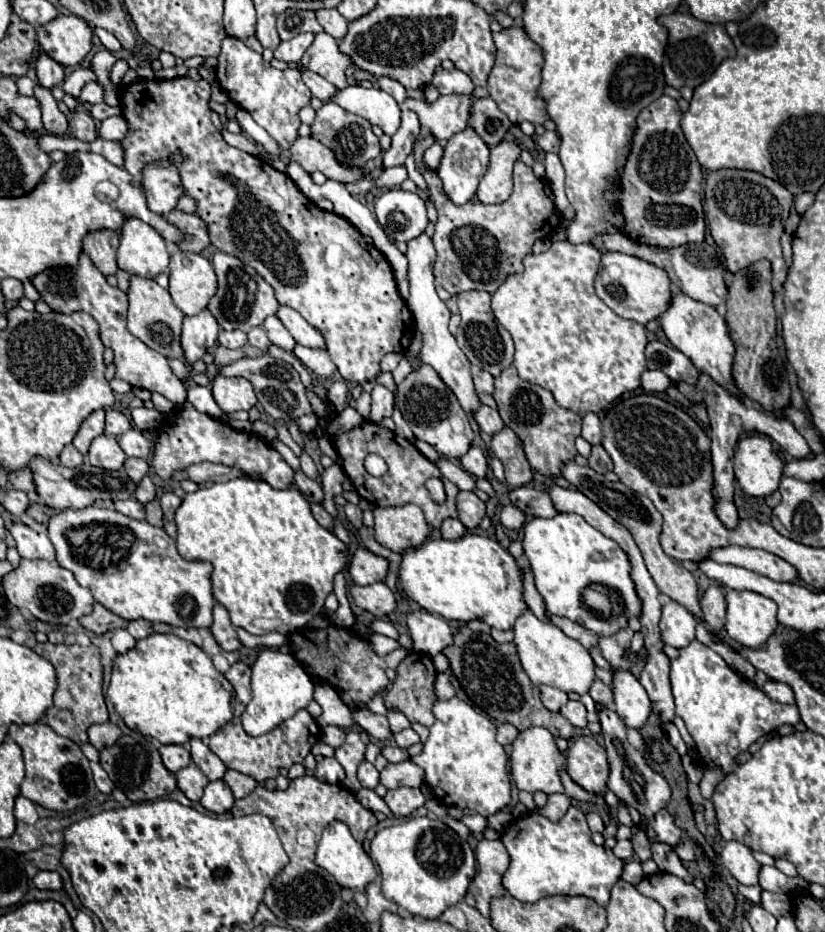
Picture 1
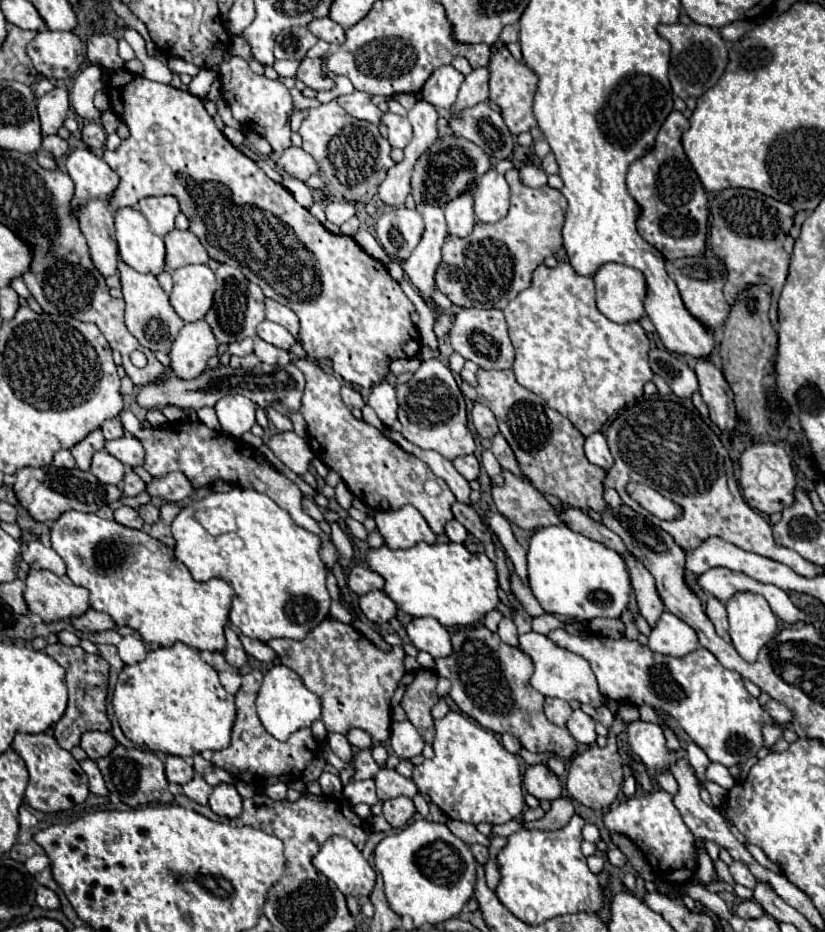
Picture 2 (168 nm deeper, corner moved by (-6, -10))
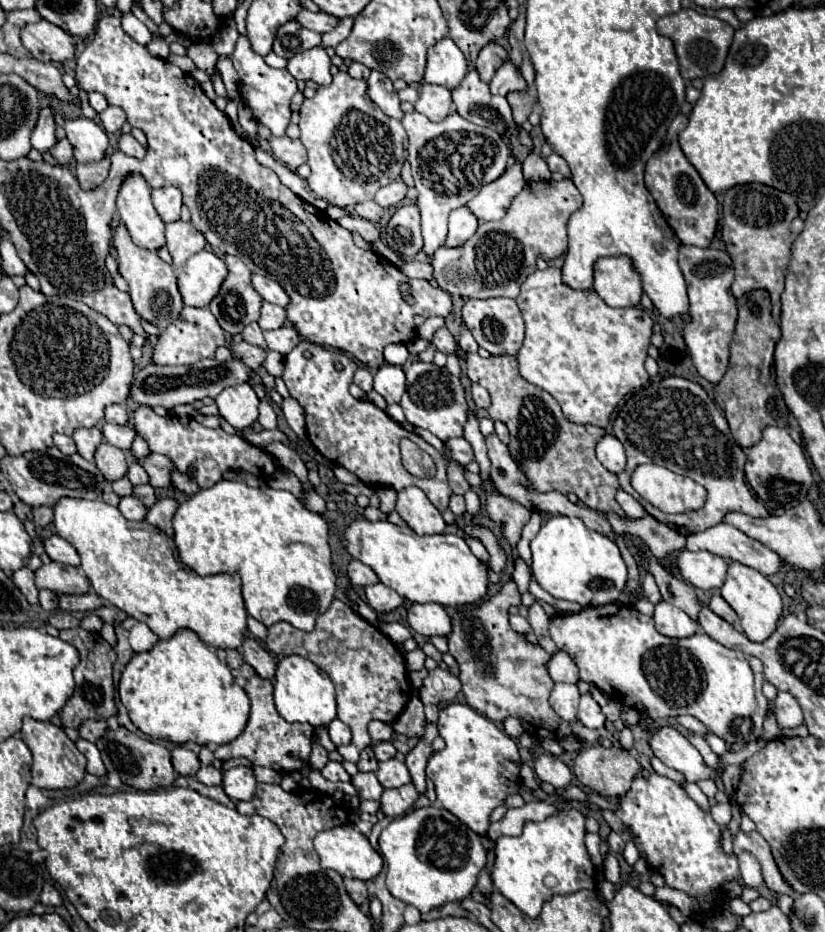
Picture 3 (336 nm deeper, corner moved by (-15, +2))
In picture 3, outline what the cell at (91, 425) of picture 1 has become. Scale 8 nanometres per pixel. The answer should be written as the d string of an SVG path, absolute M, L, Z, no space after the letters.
M91 427L91 429L77 429L73 433L73 441L77 445L79 455L83 455L87 461L93 461L95 449L99 447L99 443L103 441L103 431L99 427Z

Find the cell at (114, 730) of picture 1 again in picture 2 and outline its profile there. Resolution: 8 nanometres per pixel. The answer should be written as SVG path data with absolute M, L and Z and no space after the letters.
M88 731L80 739L80 747L86 751L86 755L96 761L98 757L106 757L110 749L114 749L116 739L110 733L100 733L100 731Z

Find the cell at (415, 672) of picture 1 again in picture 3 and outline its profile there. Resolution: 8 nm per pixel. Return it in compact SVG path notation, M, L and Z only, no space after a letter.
M437 667L427 673L423 687L419 689L419 695L423 705L431 705L431 703L439 705L439 703L451 701L459 691L461 691L459 679L453 677L449 671Z

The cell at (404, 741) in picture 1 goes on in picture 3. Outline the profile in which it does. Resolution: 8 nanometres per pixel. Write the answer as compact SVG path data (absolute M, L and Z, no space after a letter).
M413 697L407 707L403 709L403 713L393 721L393 731L403 735L403 737L423 737L425 733L425 713L423 713L423 703L419 701L419 697Z

